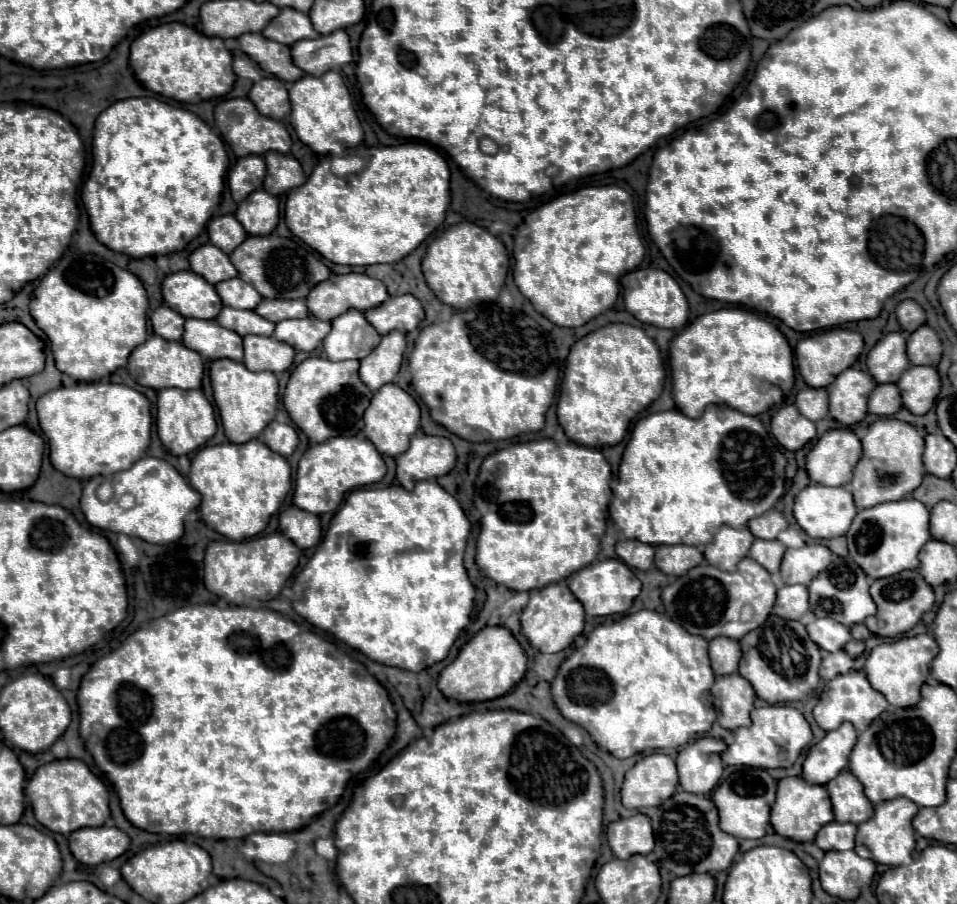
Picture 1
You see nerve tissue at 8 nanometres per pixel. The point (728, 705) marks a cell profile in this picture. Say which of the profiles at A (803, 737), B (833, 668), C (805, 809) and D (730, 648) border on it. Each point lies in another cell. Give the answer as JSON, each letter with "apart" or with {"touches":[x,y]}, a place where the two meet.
{"A":{"touches":[750,719]},"B":"apart","C":"apart","D":{"touches":[727,674]}}

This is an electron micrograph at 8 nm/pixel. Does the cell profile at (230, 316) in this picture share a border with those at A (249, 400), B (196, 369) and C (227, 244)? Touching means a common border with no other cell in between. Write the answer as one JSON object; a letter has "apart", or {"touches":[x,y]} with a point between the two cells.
{"A":"apart","B":"apart","C":"apart"}

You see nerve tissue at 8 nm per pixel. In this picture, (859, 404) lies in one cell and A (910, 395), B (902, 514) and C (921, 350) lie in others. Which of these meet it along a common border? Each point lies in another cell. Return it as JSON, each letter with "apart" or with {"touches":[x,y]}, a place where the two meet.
{"A":"apart","B":"apart","C":"apart"}

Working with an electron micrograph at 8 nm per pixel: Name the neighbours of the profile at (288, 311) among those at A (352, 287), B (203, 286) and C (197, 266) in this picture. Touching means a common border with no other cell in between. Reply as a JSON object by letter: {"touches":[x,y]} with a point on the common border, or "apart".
{"A":{"touches":[307,307]},"B":"apart","C":"apart"}

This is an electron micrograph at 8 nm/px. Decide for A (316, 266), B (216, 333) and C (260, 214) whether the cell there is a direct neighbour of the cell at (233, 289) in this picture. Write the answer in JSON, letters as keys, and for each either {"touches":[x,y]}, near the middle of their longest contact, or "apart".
{"A":{"touches":[251,284]},"B":"apart","C":"apart"}

